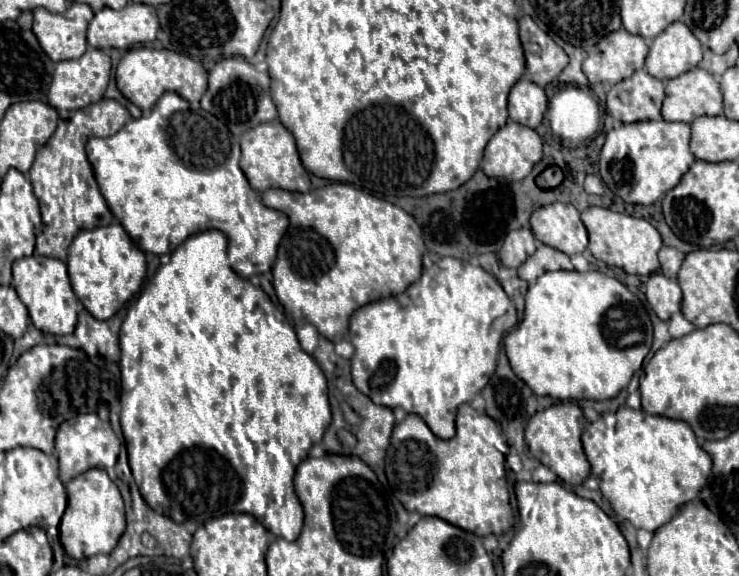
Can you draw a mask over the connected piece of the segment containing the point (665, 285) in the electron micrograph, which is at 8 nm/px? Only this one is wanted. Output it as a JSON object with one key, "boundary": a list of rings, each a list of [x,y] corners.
{"boundary":[[[661,273],[649,275],[645,283],[645,295],[651,309],[657,313],[659,319],[667,321],[673,313],[681,309],[681,289],[675,279],[669,279]]]}

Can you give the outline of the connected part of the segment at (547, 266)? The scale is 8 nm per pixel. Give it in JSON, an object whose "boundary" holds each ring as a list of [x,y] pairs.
{"boundary":[[[537,243],[537,251],[517,269],[517,275],[525,281],[535,281],[539,275],[547,273],[547,271],[557,271],[557,269],[563,269],[563,271],[573,271],[573,265],[571,265],[571,259],[549,247],[549,245],[543,245],[543,243]]]}

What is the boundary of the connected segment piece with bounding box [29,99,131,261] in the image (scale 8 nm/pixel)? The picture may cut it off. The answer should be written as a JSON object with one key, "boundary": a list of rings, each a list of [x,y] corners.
{"boundary":[[[101,99],[77,111],[59,111],[57,131],[37,151],[35,163],[29,171],[29,181],[43,217],[43,230],[37,235],[35,245],[39,255],[67,261],[67,249],[81,229],[109,225],[113,221],[113,213],[109,211],[97,187],[91,163],[85,153],[85,143],[89,137],[115,135],[129,121],[129,117],[129,111],[113,99]]]}

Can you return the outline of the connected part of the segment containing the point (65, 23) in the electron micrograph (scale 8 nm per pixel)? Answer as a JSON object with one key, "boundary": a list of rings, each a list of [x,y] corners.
{"boundary":[[[71,3],[65,13],[49,13],[39,7],[33,11],[33,33],[53,63],[79,59],[87,49],[87,27],[93,11],[85,3]]]}

